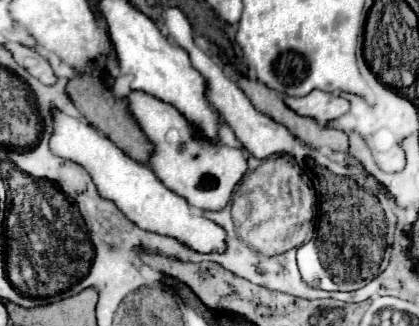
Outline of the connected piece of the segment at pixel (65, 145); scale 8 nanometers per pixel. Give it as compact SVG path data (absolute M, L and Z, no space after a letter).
M54 108L52 116L54 130L50 136L50 150L60 158L82 164L86 172L90 172L98 194L106 200L112 200L128 220L132 220L142 230L172 236L196 252L224 252L226 232L212 220L192 214L188 202L172 190L168 190L146 164L126 156L114 142L110 142L86 120L70 116L58 108Z

